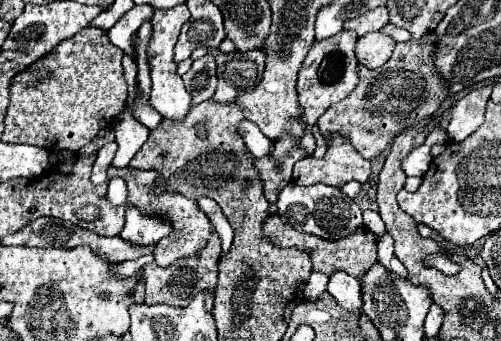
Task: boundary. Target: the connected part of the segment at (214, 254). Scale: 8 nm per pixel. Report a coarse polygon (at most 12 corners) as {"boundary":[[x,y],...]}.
{"boundary":[[221,238],[197,256],[143,266],[145,304],[185,308],[215,292]]}

